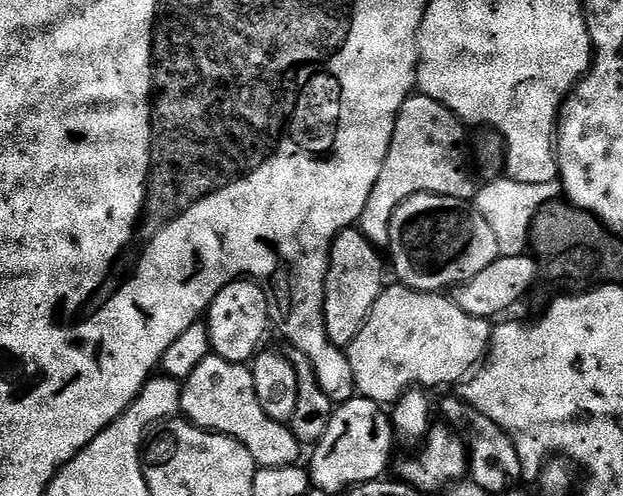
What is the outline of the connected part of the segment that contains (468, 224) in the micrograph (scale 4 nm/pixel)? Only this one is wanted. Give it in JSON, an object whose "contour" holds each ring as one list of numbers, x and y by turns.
{"contour":[[420,193,419,195,411,195,406,201,399,203,395,215,391,215,387,252,393,256,393,265,391,261,392,276,394,273,394,275,397,276,394,278,396,278,400,284,407,286,408,289,418,289,421,293,441,293,442,291,449,291,456,286,462,285,464,281,475,279,475,275,479,275,479,271,487,271,487,267,491,267,491,263,497,260,499,256,499,247,495,244,495,234,491,232,491,227,487,227,487,219,483,219,483,215,479,215,479,211,470,204,470,202,451,199,443,195]]}

